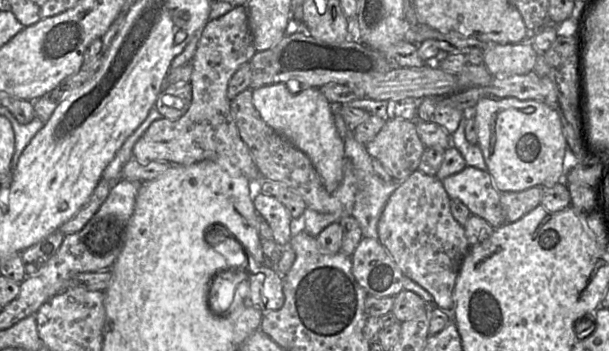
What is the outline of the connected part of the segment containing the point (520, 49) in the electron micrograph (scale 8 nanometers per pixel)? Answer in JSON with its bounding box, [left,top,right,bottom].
[484,42,537,77]

